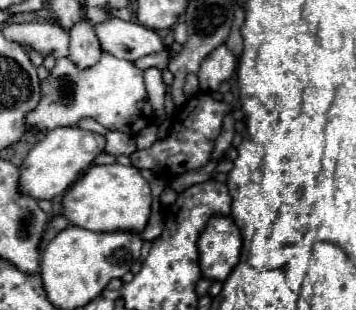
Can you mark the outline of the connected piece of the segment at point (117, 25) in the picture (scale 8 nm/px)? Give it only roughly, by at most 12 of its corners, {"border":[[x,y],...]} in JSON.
{"border":[[119,18],[99,22],[101,50],[131,62],[163,38]]}

